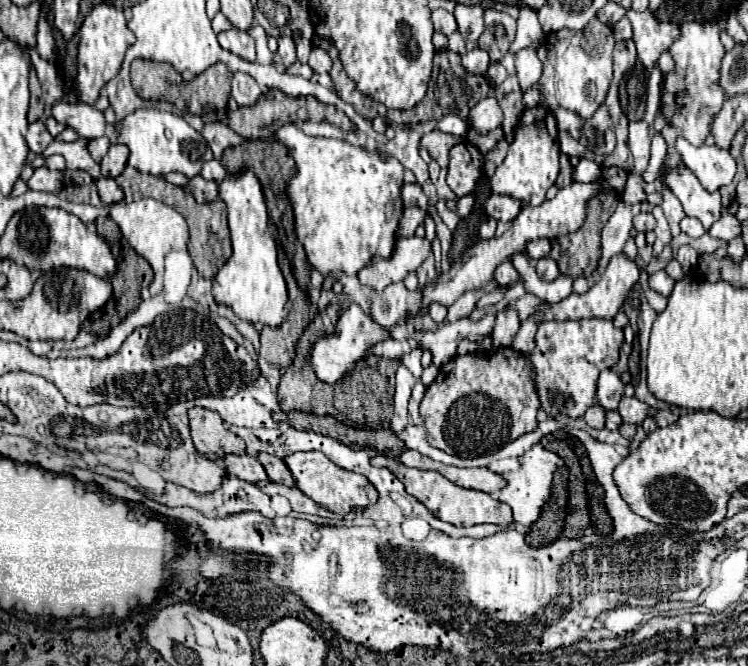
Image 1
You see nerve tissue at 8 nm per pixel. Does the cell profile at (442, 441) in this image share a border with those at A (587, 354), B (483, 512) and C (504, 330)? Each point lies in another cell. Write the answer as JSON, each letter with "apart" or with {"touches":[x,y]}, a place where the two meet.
{"A":{"touches":[534,381]},"B":"apart","C":{"touches":[501,348]}}

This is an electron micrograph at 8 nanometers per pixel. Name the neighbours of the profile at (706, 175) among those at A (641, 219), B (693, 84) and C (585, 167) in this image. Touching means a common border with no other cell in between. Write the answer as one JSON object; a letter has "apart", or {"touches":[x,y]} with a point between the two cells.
{"A":"apart","B":{"touches":[690,143]},"C":"apart"}

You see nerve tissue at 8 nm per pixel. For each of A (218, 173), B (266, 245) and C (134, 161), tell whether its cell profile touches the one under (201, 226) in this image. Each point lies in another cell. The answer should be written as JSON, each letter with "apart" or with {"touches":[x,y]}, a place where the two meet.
{"A":"apart","B":{"touches":[229,235]},"C":{"touches":[153,175]}}

